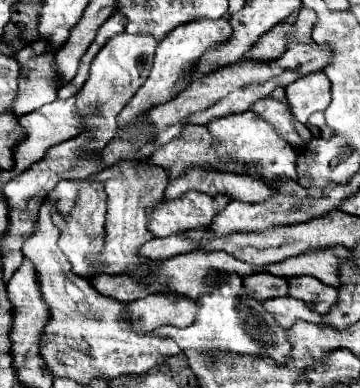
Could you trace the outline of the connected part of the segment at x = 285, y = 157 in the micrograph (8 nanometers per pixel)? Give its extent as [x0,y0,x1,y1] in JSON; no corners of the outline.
[208,112,296,180]

